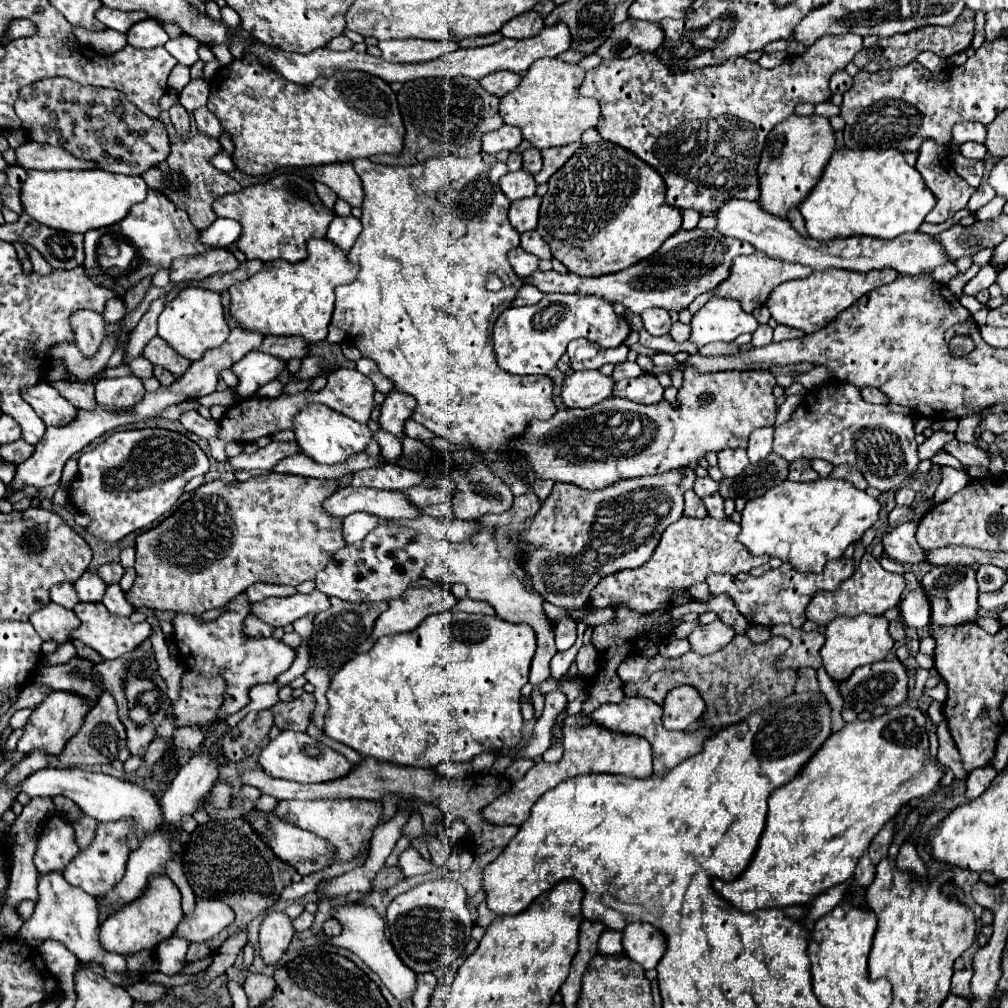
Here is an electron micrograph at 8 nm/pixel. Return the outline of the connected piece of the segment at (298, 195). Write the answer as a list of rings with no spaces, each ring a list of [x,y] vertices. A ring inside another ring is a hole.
[[[278,174],[264,184],[226,194],[214,202],[214,212],[220,218],[234,218],[244,226],[238,246],[248,260],[262,262],[302,262],[308,258],[306,242],[312,238],[326,238],[328,224],[336,218],[334,210],[324,208],[322,200],[316,196],[314,184],[298,174]]]

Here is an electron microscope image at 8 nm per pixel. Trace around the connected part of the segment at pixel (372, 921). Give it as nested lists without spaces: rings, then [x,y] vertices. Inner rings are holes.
[[[346,904],[334,910],[334,918],[340,920],[342,924],[342,934],[336,938],[330,938],[328,942],[340,948],[346,948],[350,952],[354,952],[356,956],[360,956],[382,980],[382,984],[392,992],[392,996],[402,1004],[402,1002],[410,1002],[414,992],[416,992],[416,974],[402,964],[402,960],[396,956],[392,944],[386,940],[384,936],[384,920],[378,916],[378,912],[370,906],[362,906],[362,904]]]

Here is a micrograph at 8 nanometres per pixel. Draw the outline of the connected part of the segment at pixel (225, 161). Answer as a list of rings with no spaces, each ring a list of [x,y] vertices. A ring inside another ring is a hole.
[[[224,150],[212,158],[212,164],[214,164],[218,170],[222,170],[222,172],[232,172],[232,170],[236,170],[236,166],[234,166],[234,162],[232,162],[232,154],[228,154],[228,152]]]

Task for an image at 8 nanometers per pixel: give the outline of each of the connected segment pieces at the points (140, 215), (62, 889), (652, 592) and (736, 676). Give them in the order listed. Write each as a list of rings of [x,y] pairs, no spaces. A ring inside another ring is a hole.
[[[150,190],[148,192],[148,198],[140,204],[136,204],[132,208],[132,212],[118,224],[110,226],[110,228],[100,228],[100,230],[90,230],[84,234],[84,248],[86,248],[86,260],[84,260],[84,266],[86,266],[86,272],[88,272],[88,278],[96,284],[96,286],[106,286],[106,288],[112,288],[118,296],[124,296],[134,284],[138,284],[142,278],[156,274],[158,270],[164,270],[164,268],[170,268],[172,260],[180,258],[180,256],[200,256],[204,254],[206,250],[218,250],[218,248],[208,248],[208,244],[202,244],[200,238],[198,238],[198,230],[192,226],[192,222],[188,220],[188,214],[180,208],[176,208],[166,196],[162,196],[160,192],[156,190]],[[104,234],[120,234],[124,236],[132,246],[138,248],[140,252],[140,260],[138,260],[138,268],[130,268],[126,270],[124,274],[118,274],[118,276],[112,276],[110,270],[104,270],[98,260],[96,260],[96,242],[104,236]]]
[[[48,872],[38,878],[38,904],[30,920],[22,924],[16,938],[22,944],[28,944],[32,948],[38,948],[46,938],[54,938],[62,942],[70,952],[76,954],[78,960],[98,960],[108,970],[122,972],[126,970],[126,960],[120,958],[120,954],[108,954],[98,942],[98,910],[96,910],[96,898],[86,894],[84,890],[68,884],[62,876],[62,872]]]
[[[682,516],[678,522],[670,524],[652,560],[642,564],[640,568],[620,570],[610,574],[608,578],[600,580],[590,594],[592,608],[612,608],[612,606],[628,606],[634,612],[650,614],[662,606],[672,602],[674,594],[686,592],[692,584],[706,582],[710,574],[740,574],[749,573],[753,568],[759,567],[770,560],[770,556],[752,556],[740,542],[738,542],[740,526],[730,518],[716,520],[716,518],[686,518]]]
[[[734,636],[728,646],[710,656],[700,656],[696,652],[686,652],[678,658],[664,658],[660,654],[648,658],[644,654],[634,654],[618,666],[618,676],[624,684],[626,696],[644,696],[658,704],[662,704],[674,686],[692,684],[706,700],[706,712],[702,714],[706,726],[720,730],[738,724],[750,714],[760,712],[794,692],[796,672],[778,672],[774,668],[774,660],[786,652],[788,646],[790,642],[786,638],[772,638],[764,644],[754,644],[748,636]]]

